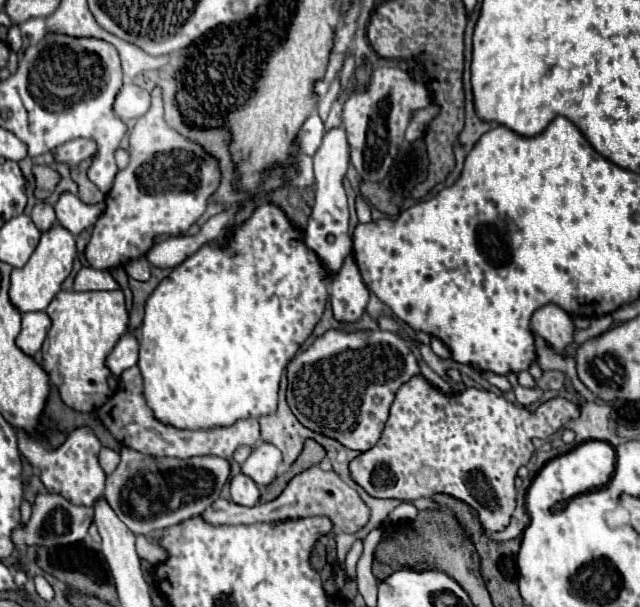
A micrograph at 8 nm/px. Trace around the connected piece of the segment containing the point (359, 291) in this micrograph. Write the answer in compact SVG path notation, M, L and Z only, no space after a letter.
M346 257L332 281L330 303L334 309L334 319L344 323L356 323L366 309L368 297L370 291L360 277L354 257Z

